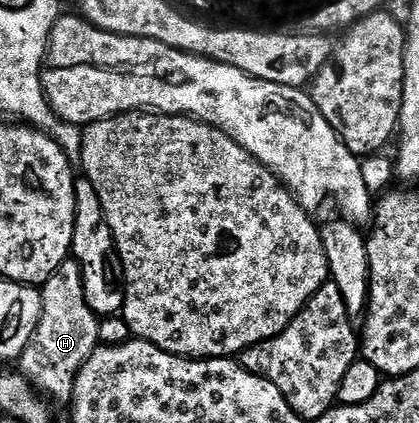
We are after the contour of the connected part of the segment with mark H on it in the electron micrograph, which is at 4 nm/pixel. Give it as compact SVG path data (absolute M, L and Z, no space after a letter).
M67 257L60 264L57 272L53 272L53 276L49 276L49 280L43 283L39 295L43 305L41 320L37 324L35 334L29 340L29 344L23 349L23 353L19 355L17 366L20 366L18 366L18 369L28 379L34 380L40 387L43 385L57 401L67 404L70 403L73 396L75 381L85 364L85 360L89 360L89 356L94 352L96 346L100 345L99 323L101 318L100 315L93 312L93 308L89 308L89 304L85 300L85 284L81 276L81 268L74 257Z

